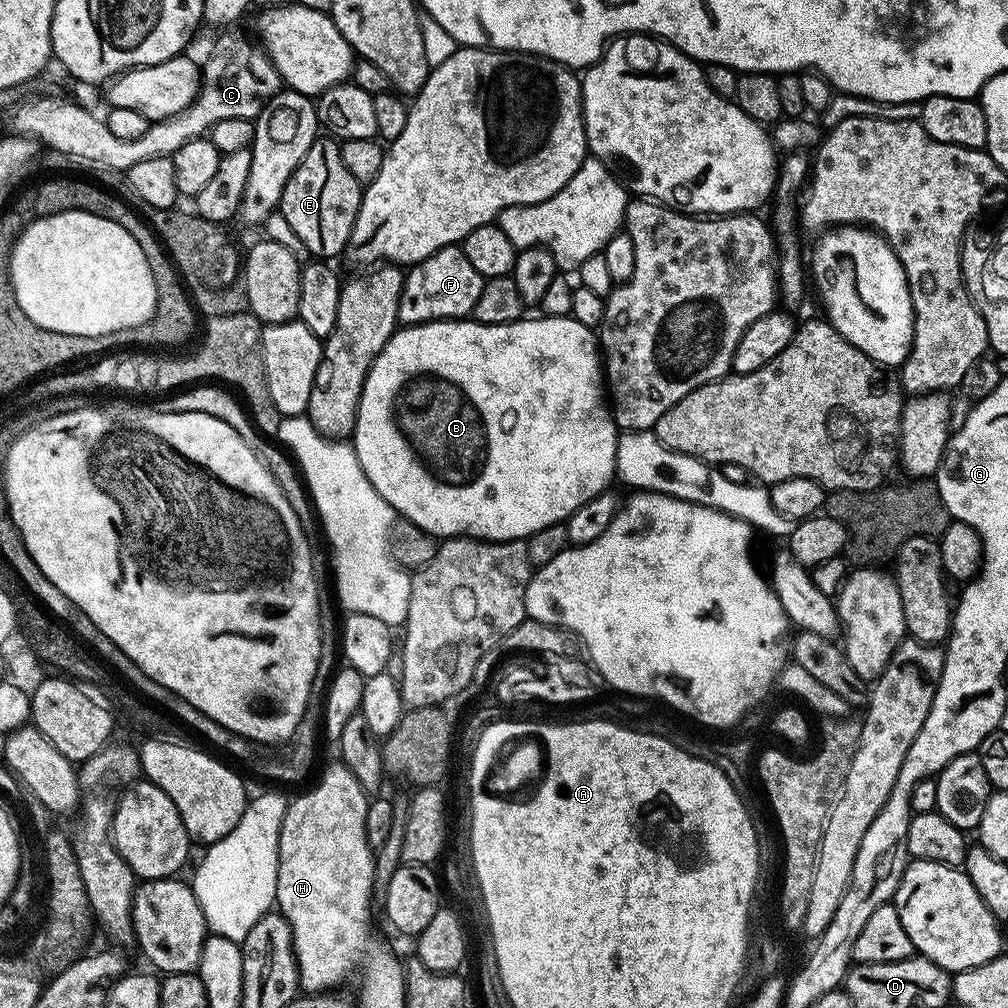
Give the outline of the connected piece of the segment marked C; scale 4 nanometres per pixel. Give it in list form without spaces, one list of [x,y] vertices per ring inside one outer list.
[[[224,30],[217,36],[220,37],[212,44],[212,53],[204,64],[204,77],[199,77],[198,91],[191,104],[167,120],[149,123],[148,129],[138,138],[114,138],[110,126],[101,117],[99,120],[82,105],[71,104],[60,96],[40,96],[37,100],[22,101],[12,116],[11,131],[17,136],[32,137],[41,145],[49,144],[64,156],[77,156],[80,160],[89,160],[92,164],[101,164],[124,174],[130,166],[146,162],[146,158],[171,157],[187,140],[203,137],[212,125],[222,122],[222,118],[255,121],[262,106],[276,93],[274,86],[282,86],[281,78],[274,76],[276,68],[270,68],[270,62],[266,62],[258,50],[252,52],[257,41],[251,35],[242,38],[242,30]]]

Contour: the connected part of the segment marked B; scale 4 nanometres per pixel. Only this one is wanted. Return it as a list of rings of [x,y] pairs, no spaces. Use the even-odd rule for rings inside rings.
[[[545,316],[540,320],[521,318],[511,324],[480,324],[473,318],[432,320],[429,324],[410,324],[392,333],[382,346],[366,374],[356,411],[356,429],[350,443],[368,481],[382,494],[393,513],[414,522],[437,538],[467,536],[477,540],[527,541],[546,526],[563,524],[590,498],[609,487],[616,476],[616,441],[618,429],[606,403],[606,373],[602,367],[602,349],[593,329],[571,316]]]

